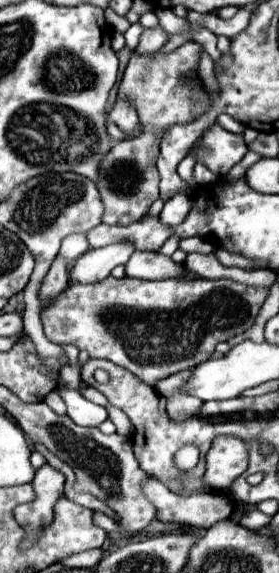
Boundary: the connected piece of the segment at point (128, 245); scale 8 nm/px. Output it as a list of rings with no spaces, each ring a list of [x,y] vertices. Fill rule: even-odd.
[[[119,241],[101,249],[89,249],[85,255],[77,259],[77,265],[69,273],[69,279],[75,283],[101,281],[111,273],[113,267],[123,265],[133,251],[135,245],[131,241]]]

